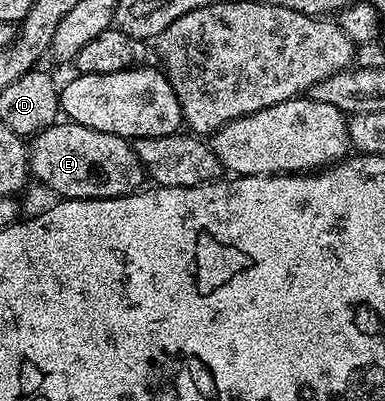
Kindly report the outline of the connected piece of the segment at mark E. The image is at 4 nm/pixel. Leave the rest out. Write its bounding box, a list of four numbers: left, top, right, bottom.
[28,122,146,200]

